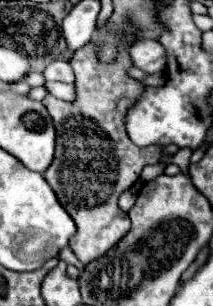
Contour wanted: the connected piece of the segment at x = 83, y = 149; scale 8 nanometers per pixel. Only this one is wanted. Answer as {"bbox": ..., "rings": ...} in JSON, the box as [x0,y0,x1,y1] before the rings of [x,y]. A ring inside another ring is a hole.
{"bbox":[43,42,161,264],"rings":[[[97,42],[85,44],[71,58],[71,66],[77,68],[75,102],[63,102],[55,96],[43,100],[57,132],[55,158],[43,176],[77,226],[69,246],[83,264],[103,256],[129,232],[129,216],[117,206],[117,200],[137,182],[147,164],[161,160],[161,146],[139,148],[125,132],[125,112],[145,90],[139,80],[127,76],[127,68],[133,66],[127,50],[119,48],[115,60],[101,62],[97,56],[99,46]]]}

